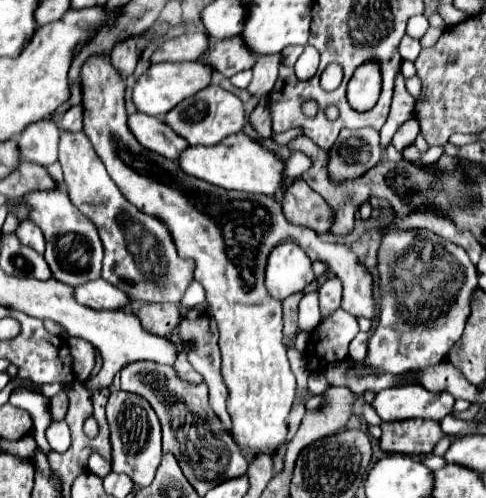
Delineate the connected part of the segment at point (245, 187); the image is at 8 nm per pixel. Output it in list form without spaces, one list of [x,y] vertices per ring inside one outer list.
[[[244,133],[230,135],[228,139],[222,139],[222,143],[212,145],[212,147],[188,147],[180,155],[178,165],[186,175],[204,179],[206,183],[212,183],[216,187],[224,187],[228,191],[274,195],[276,189],[284,181],[284,175],[282,175],[284,163]]]

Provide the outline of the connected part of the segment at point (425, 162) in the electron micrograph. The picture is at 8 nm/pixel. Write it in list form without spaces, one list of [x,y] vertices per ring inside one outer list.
[[[429,147],[429,149],[421,156],[418,166],[422,169],[430,166],[434,161],[438,160],[438,157],[442,155],[442,147]]]

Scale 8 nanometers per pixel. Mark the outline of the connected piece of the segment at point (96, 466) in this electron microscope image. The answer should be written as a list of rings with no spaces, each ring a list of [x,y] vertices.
[[[92,453],[90,455],[90,463],[88,463],[88,469],[100,477],[104,477],[106,473],[110,473],[110,463],[100,455],[100,453]]]

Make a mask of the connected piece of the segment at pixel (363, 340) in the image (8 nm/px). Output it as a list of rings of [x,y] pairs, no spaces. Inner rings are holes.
[[[358,333],[354,337],[354,341],[350,343],[350,359],[354,361],[362,361],[364,355],[368,351],[368,335],[366,333]]]

